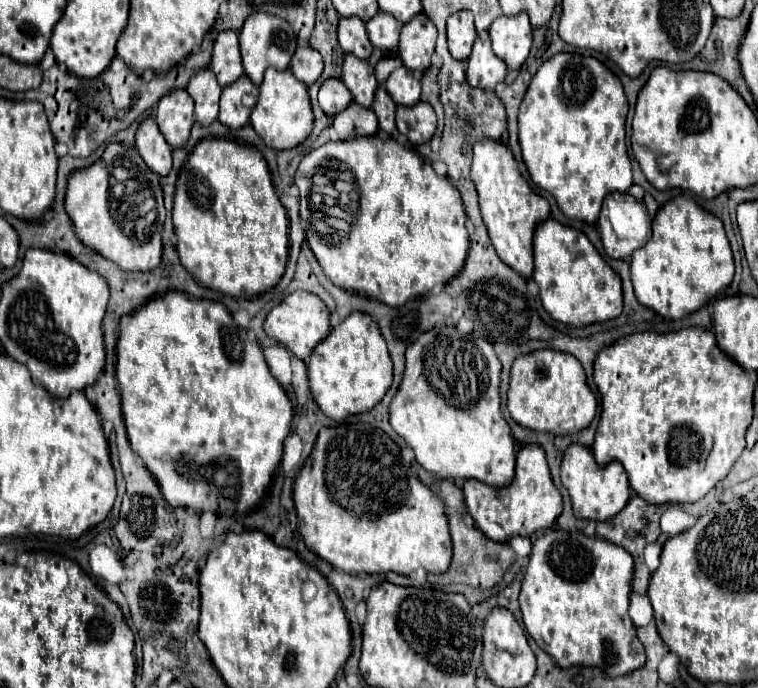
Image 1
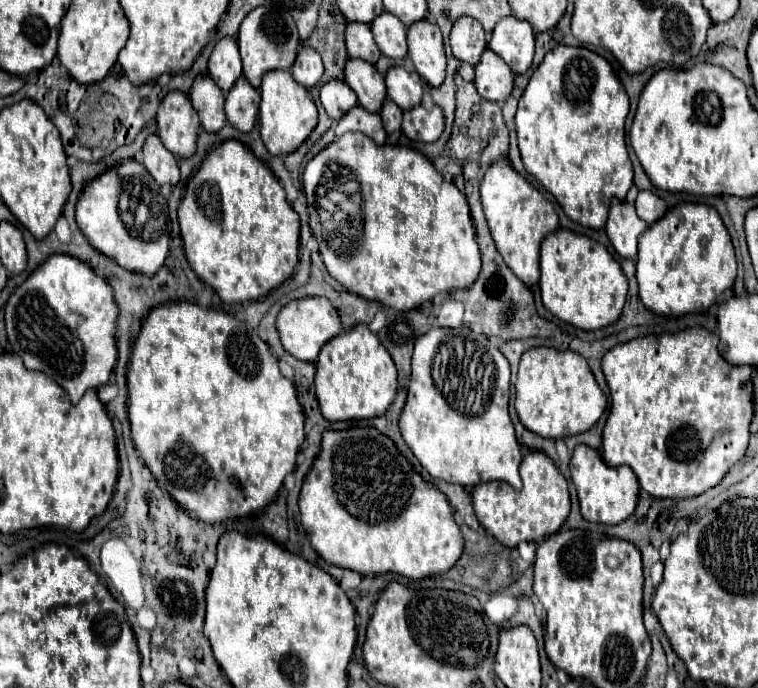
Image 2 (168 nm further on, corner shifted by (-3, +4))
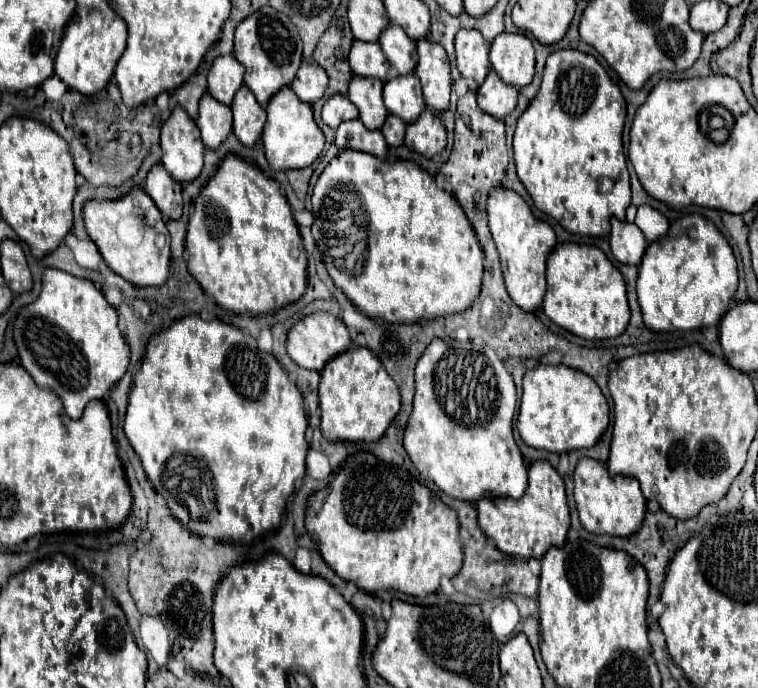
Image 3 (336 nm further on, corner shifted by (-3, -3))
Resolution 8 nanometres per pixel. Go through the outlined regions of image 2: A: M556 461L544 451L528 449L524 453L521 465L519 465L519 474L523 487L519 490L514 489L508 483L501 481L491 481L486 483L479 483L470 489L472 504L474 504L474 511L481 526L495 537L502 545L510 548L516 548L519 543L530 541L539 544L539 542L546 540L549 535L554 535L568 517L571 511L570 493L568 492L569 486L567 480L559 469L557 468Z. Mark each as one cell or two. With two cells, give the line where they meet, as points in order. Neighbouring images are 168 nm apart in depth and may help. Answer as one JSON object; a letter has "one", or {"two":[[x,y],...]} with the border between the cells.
{"A":"one"}

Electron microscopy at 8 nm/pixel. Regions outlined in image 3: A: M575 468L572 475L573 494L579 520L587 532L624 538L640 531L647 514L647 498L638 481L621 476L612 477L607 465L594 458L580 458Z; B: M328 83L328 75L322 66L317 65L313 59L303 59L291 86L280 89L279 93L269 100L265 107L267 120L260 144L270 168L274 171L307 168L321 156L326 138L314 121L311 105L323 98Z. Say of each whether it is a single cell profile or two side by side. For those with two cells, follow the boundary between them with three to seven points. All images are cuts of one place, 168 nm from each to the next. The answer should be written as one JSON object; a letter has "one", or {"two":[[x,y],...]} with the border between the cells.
{"A":"one","B":{"two":[[291,86],[291,89],[303,101],[311,104]]}}

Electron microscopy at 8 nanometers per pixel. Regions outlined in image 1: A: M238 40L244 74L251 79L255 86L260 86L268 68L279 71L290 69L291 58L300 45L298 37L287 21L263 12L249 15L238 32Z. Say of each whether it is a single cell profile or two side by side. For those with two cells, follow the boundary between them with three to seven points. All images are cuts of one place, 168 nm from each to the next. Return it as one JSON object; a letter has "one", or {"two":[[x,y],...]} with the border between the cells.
{"A":"one"}

